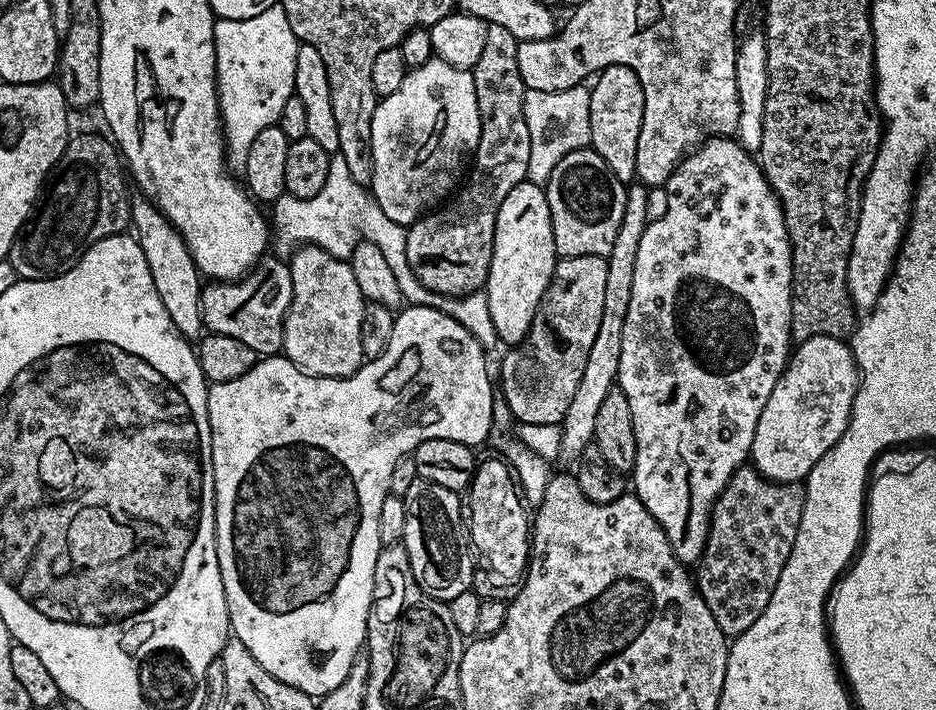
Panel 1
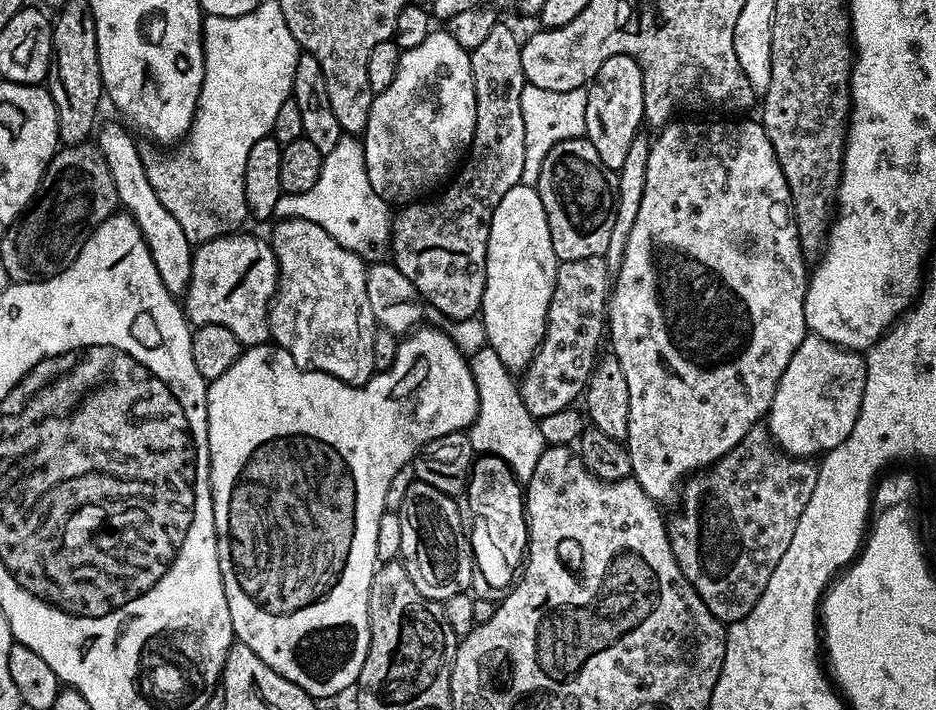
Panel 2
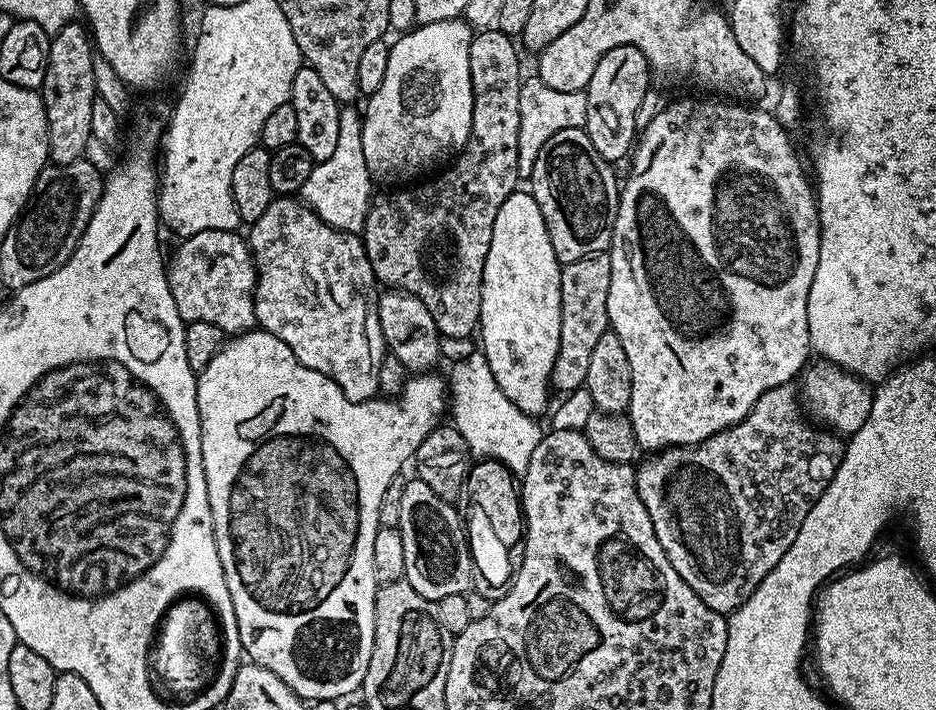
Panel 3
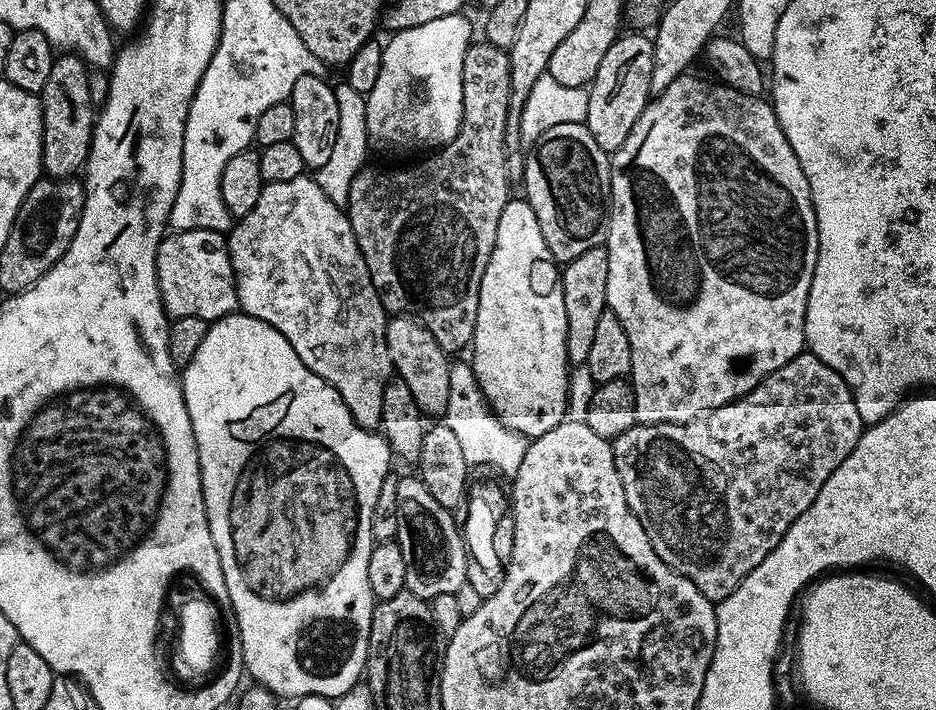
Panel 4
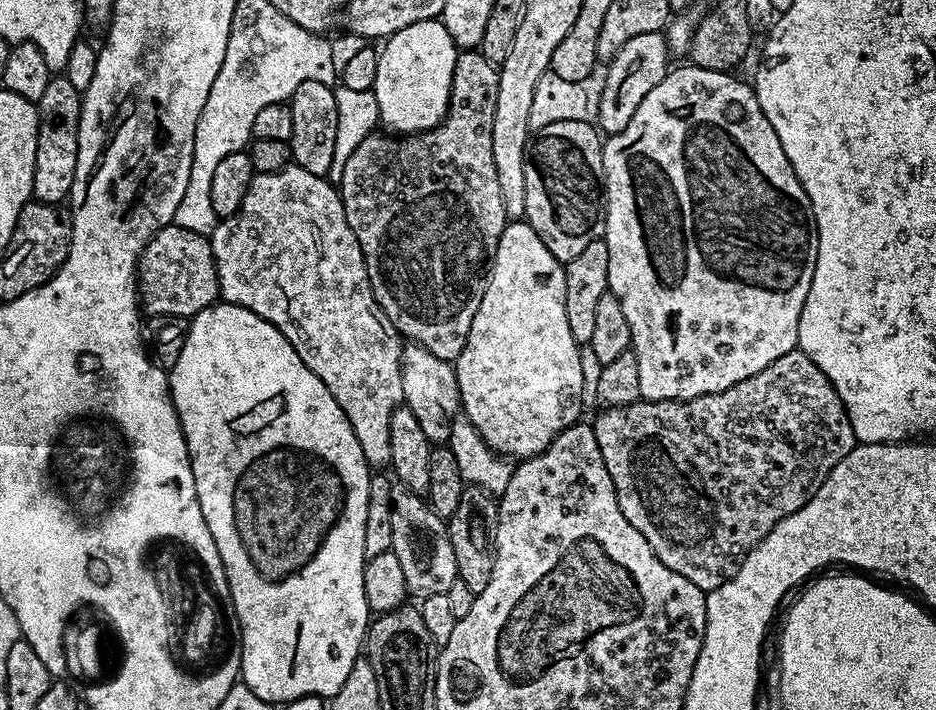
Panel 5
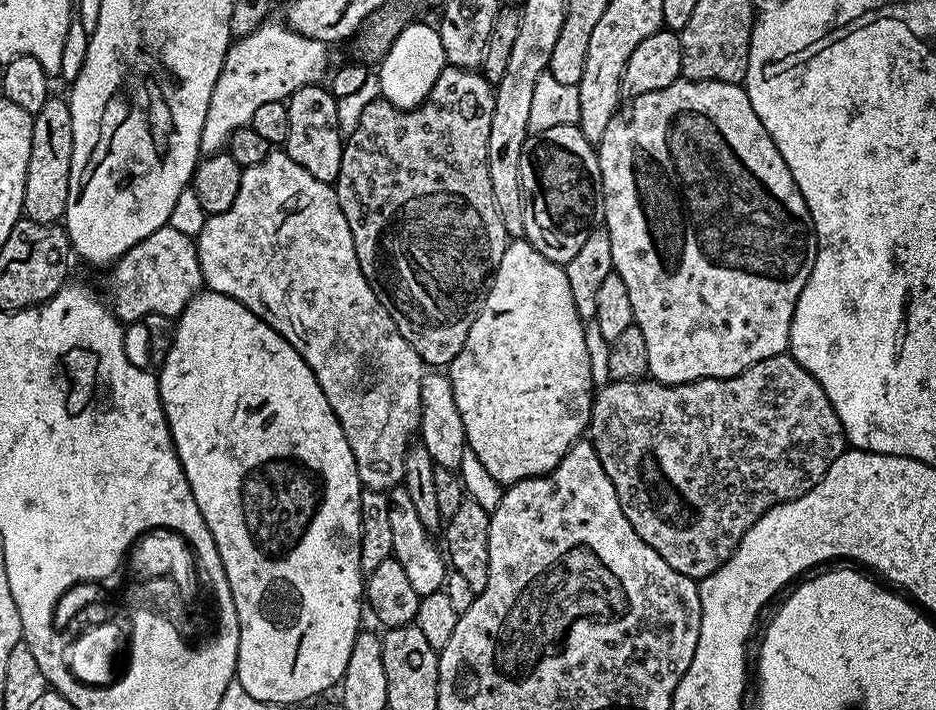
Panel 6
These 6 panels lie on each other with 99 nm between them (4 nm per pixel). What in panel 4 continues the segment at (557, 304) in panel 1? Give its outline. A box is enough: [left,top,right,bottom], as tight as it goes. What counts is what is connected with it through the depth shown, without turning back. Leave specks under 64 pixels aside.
[560,246,610,366]

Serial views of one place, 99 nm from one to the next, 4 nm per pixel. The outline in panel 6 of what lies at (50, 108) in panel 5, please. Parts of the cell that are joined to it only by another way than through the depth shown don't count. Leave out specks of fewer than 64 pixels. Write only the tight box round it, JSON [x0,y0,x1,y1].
[23,95,74,224]

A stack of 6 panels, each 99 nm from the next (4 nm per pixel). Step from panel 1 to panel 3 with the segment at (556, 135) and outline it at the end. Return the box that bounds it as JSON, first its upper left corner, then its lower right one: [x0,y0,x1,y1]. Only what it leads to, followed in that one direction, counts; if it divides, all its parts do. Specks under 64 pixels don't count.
[518,78,587,177]

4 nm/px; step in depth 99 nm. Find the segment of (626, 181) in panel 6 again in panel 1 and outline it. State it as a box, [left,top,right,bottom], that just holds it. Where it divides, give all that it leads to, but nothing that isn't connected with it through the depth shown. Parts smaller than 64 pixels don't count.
[616,136,794,566]

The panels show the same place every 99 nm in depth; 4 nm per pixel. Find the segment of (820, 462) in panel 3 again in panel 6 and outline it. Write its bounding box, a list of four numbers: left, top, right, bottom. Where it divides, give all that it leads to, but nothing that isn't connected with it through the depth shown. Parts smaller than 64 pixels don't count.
[588,354,846,582]

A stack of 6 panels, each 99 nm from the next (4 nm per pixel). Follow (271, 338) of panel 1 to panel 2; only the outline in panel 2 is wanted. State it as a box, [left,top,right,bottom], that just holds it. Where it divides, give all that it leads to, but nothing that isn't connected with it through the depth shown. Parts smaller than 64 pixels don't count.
[182,234,280,346]

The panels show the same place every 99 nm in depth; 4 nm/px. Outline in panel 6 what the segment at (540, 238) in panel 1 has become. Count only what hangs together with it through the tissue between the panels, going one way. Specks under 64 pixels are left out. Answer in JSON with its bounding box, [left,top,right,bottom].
[446,239,594,486]

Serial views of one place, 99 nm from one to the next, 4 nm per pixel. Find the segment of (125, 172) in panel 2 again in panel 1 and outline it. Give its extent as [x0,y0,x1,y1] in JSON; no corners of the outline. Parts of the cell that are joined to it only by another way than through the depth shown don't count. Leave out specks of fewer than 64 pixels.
[131,198,202,338]

